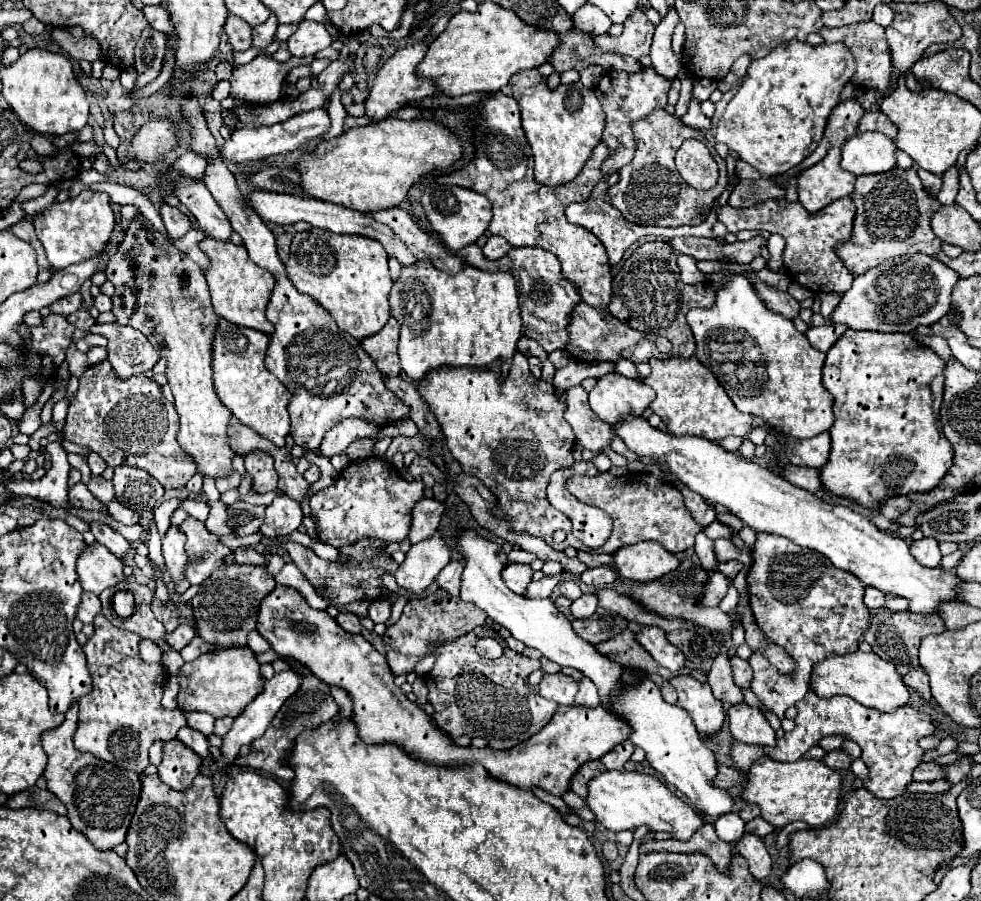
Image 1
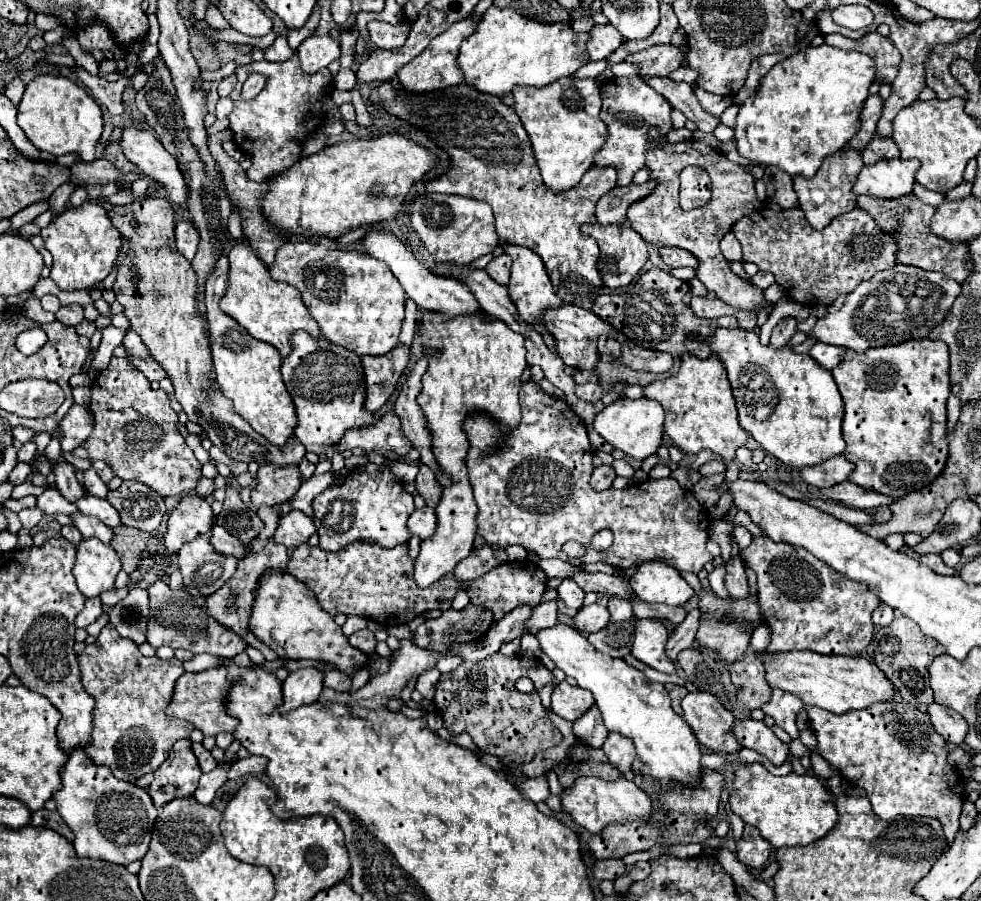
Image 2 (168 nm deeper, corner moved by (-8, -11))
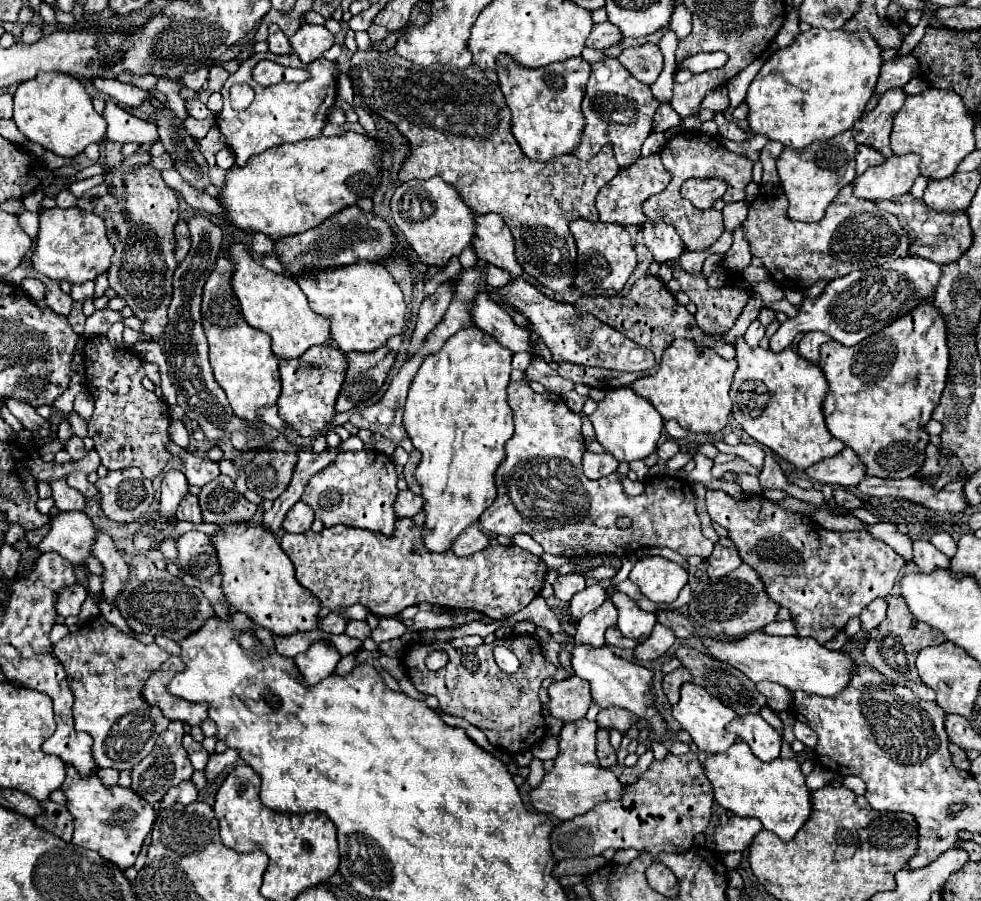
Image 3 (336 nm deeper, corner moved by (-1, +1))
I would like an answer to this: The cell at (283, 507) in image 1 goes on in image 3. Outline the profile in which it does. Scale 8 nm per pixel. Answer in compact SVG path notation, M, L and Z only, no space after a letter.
M299 501L289 509L283 521L283 529L287 533L305 533L311 527L311 523L313 523L313 509L303 501Z

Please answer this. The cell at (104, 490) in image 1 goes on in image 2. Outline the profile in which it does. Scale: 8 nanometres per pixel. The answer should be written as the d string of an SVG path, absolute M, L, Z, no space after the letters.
M86 469L84 471L84 487L86 487L86 491L90 493L90 495L96 495L96 497L106 497L106 493L108 493L108 487L106 487L106 483L94 473L94 469Z

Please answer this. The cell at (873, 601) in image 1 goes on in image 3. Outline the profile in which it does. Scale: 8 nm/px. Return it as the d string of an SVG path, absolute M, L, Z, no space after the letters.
M877 597L875 601L871 601L871 603L863 609L863 613L859 615L861 625L863 625L863 631L865 631L865 633L871 633L871 629L875 629L875 627L883 621L885 611L887 611L887 601L885 601L883 597Z

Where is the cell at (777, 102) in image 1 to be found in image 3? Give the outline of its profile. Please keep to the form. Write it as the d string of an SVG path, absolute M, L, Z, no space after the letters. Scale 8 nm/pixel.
M809 29L805 33L799 33L791 45L775 51L765 61L765 65L747 89L745 103L749 107L749 133L767 135L769 141L779 141L785 147L801 151L815 141L827 141L851 129L853 123L863 115L863 109L873 95L875 81L879 77L879 67L881 49L867 31L847 33L843 29Z

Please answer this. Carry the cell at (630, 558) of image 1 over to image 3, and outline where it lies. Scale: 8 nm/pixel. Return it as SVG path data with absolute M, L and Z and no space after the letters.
M643 557L635 563L629 579L655 603L673 603L687 583L687 569L665 557Z

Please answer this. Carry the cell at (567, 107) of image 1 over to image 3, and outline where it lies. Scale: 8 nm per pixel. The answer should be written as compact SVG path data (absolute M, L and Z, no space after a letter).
M583 57L543 69L519 69L517 65L497 69L499 87L513 115L513 135L529 159L551 161L577 149L585 129L581 101L589 73L591 65Z

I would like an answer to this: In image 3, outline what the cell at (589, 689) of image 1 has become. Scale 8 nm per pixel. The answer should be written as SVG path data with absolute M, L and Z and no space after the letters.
M577 719L567 721L559 735L559 755L555 759L555 767L545 773L543 783L531 791L531 805L535 811L553 815L561 821L573 819L577 815L585 815L601 801L619 799L623 793L623 783L619 777L608 768L599 767L595 757L595 733L599 725L597 721Z

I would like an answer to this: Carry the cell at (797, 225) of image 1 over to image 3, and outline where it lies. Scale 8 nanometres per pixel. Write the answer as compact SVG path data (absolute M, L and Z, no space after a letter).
M851 185L835 197L819 223L801 223L787 217L787 197L757 197L743 221L751 255L759 257L773 281L787 289L807 289L817 281L833 281L857 269L871 269L907 255L909 241L897 217L879 211L873 201L853 195Z

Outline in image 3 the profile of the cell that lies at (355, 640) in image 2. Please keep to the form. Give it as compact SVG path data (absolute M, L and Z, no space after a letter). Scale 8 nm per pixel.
M349 621L345 633L349 637L357 637L357 639L365 641L367 637L371 637L371 627L367 625L367 621Z

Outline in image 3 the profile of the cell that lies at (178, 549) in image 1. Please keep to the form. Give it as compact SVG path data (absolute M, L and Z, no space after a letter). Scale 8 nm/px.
M181 471L165 473L161 481L161 507L159 507L161 517L167 521L175 519L175 513L181 501L187 497L187 493L189 493L189 481Z

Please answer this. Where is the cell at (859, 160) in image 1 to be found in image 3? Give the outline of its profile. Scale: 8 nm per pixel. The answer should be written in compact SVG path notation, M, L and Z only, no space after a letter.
M893 155L881 165L869 167L853 181L853 193L863 199L891 199L911 189L919 177L919 155Z

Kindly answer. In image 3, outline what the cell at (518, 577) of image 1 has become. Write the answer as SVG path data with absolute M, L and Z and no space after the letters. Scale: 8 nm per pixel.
M397 519L391 537L349 525L335 525L321 533L285 533L281 549L295 565L297 581L317 595L321 607L329 611L361 603L373 615L395 617L409 605L427 601L441 607L471 609L499 619L529 605L545 583L547 565L541 557L515 545L503 547L493 539L487 549L471 557L455 557L453 551L439 555L423 549L421 531L423 525L413 525L411 519Z

